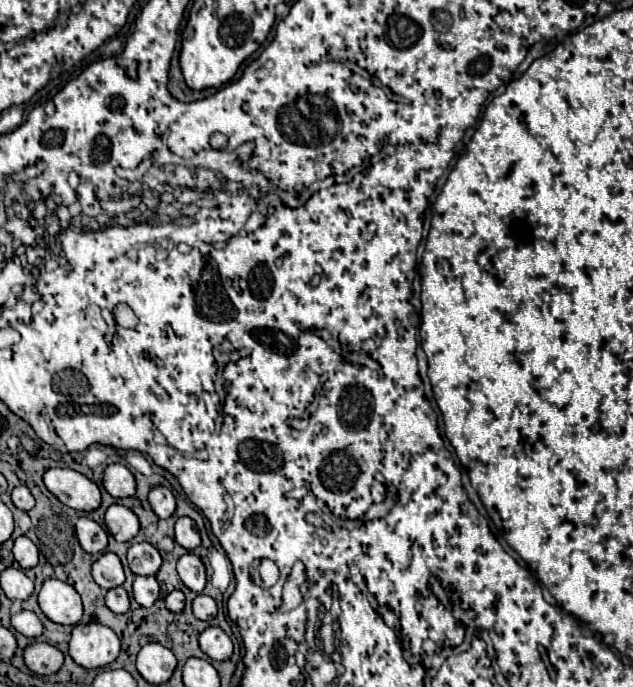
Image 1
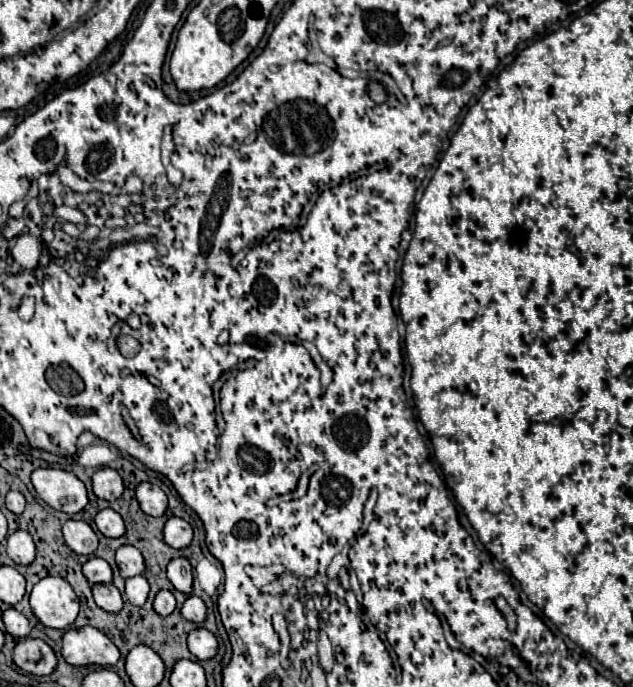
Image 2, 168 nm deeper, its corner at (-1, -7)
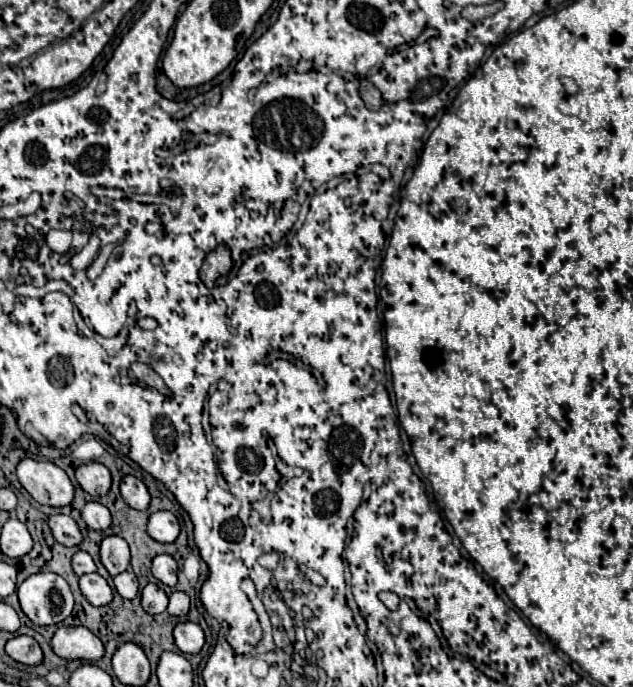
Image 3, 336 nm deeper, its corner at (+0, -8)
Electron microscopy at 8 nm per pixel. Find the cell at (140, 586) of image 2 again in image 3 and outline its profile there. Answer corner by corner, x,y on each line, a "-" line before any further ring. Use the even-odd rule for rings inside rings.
130,568
124,570
124,572
120,572
120,574
116,574
112,580
114,580
116,592
118,592
122,598
132,600
132,598
138,596
138,580
136,580
136,576
134,576
134,572
132,572

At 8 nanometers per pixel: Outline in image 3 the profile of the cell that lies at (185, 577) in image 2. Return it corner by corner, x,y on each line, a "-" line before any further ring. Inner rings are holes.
160,554
160,556
154,556
152,560
152,574
156,580
160,580
162,584
166,586
174,586
178,582
176,574
178,574
178,564
172,556
168,554

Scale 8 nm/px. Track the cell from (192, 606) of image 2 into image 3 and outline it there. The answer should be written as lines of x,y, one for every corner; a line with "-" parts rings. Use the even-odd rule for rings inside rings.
172,592
170,596
168,596
168,614
172,614
172,616
178,616
178,618
184,618
186,614
188,614
188,610
190,610
190,600
188,600
188,596
184,594
184,592

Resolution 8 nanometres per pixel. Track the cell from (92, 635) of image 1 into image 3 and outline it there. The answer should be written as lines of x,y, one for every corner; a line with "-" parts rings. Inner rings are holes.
60,626
50,646
66,660
98,660
104,656
104,644
84,626

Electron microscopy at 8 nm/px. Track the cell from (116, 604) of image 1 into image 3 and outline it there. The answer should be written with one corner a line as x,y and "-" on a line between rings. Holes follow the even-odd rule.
92,572
92,574
84,574
80,578
80,592
84,594
84,598
92,604
92,606
106,606
112,602
112,588
108,586
108,582

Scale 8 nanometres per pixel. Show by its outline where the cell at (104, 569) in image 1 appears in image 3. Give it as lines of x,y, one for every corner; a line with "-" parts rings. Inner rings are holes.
76,550
74,556
72,556
72,570
76,572
76,576
82,576
82,574
88,574
88,572
96,572
96,564
90,558
88,552

